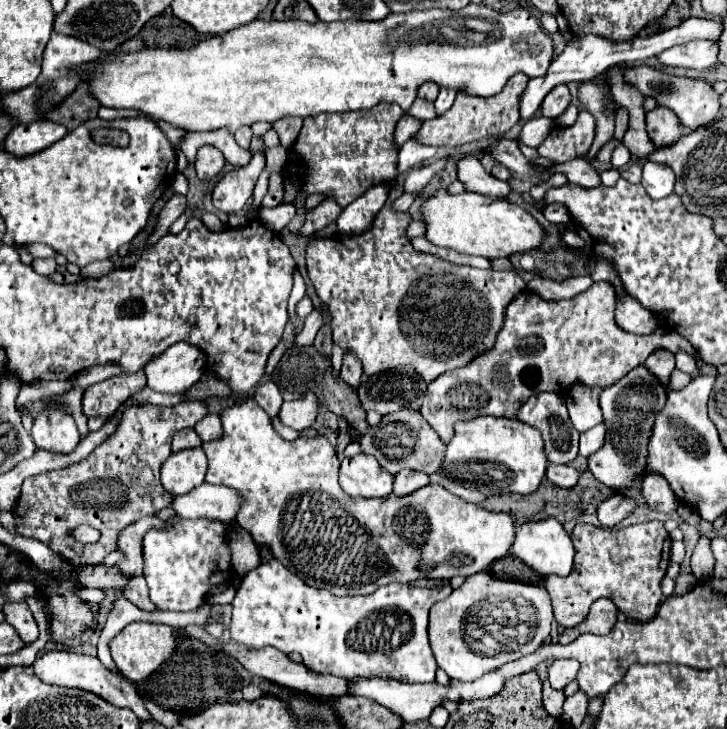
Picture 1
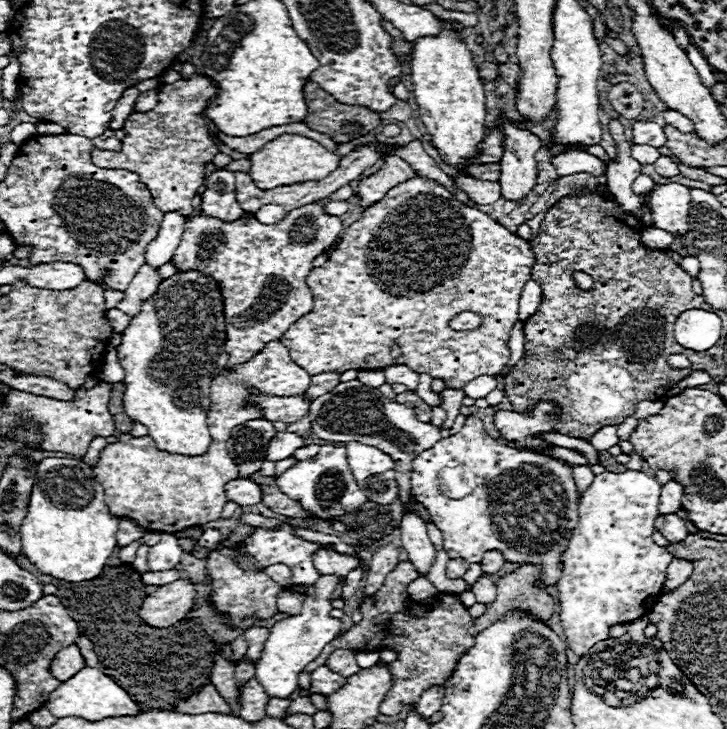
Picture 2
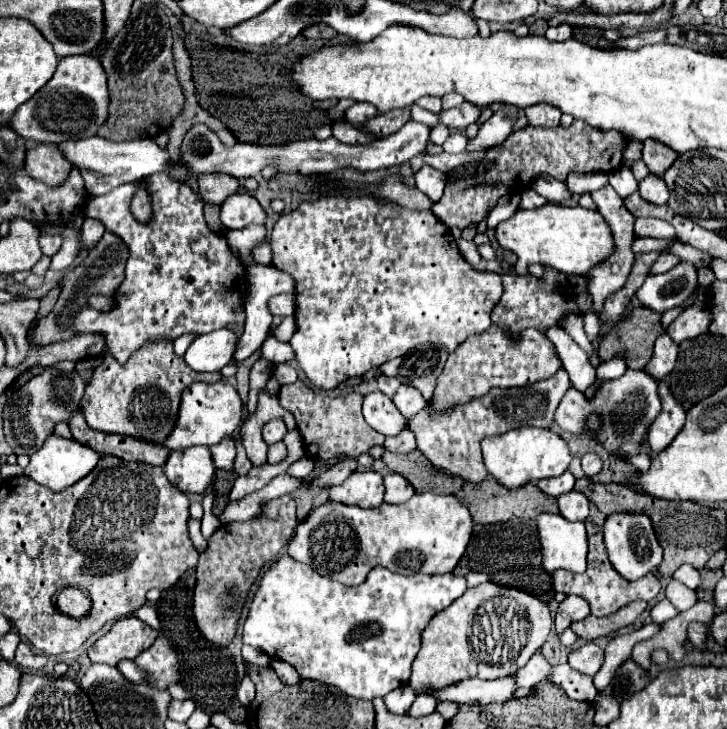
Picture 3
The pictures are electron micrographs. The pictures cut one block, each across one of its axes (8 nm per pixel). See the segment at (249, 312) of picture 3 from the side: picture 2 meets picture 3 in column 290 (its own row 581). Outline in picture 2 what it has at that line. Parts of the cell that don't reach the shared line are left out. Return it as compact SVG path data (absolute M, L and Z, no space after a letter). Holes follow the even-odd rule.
M272 564L264 570L272 580L276 580L280 586L292 586L292 574L286 564Z

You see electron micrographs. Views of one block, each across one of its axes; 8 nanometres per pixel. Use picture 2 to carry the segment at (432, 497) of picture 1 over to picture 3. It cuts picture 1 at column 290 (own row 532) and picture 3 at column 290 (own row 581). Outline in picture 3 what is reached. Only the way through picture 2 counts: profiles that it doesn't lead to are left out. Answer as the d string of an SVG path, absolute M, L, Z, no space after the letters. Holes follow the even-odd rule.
M414 494L408 502L394 506L382 502L374 510L364 510L356 506L346 506L346 504L336 504L336 502L326 502L318 510L320 514L316 516L310 514L304 522L298 524L294 538L288 544L288 554L292 560L302 562L316 570L320 576L326 576L330 580L342 582L346 586L358 586L366 580L368 572L378 564L384 566L396 574L446 574L456 568L460 562L474 530L472 516L468 508L452 494Z

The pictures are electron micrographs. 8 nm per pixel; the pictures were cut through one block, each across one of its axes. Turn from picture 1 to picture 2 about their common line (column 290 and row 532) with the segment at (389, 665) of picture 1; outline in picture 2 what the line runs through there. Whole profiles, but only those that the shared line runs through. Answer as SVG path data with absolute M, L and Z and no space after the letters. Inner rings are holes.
M626 470L626 472L602 472L602 474L596 474L594 476L594 482L590 484L590 488L582 494L580 498L580 512L578 512L578 526L572 530L572 538L568 542L568 548L562 556L562 562L564 562L564 572L562 572L562 578L558 580L556 588L558 588L558 606L560 606L560 624L562 624L562 630L564 630L564 636L566 636L566 642L568 642L568 648L574 650L574 654L578 656L586 656L588 650L600 642L600 640L606 640L610 638L610 626L614 624L626 624L626 622L634 622L638 618L642 618L644 614L648 614L648 598L650 596L658 596L664 588L664 582L666 582L666 568L668 564L674 560L674 556L658 546L654 540L652 540L652 532L654 532L654 520L658 516L658 498L660 498L660 490L662 486L656 482L654 476L648 476L644 472L638 472L638 470Z

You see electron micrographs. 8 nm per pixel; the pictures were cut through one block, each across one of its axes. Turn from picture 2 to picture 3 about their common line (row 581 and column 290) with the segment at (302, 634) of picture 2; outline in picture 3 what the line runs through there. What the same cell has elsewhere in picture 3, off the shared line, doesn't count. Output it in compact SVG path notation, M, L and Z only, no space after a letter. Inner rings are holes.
M290 316L290 318L284 318L282 324L274 330L274 336L278 338L278 342L288 342L292 338L294 330L296 330L296 320Z

